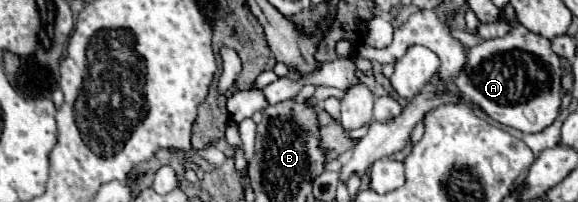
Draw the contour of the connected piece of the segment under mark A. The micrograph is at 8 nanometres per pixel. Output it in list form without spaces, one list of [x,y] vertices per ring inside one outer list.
[[[515,26],[509,34],[495,40],[485,40],[467,50],[467,66],[457,76],[457,88],[465,102],[477,104],[493,120],[517,128],[525,134],[543,132],[555,122],[561,108],[561,60],[551,50],[551,42]]]

